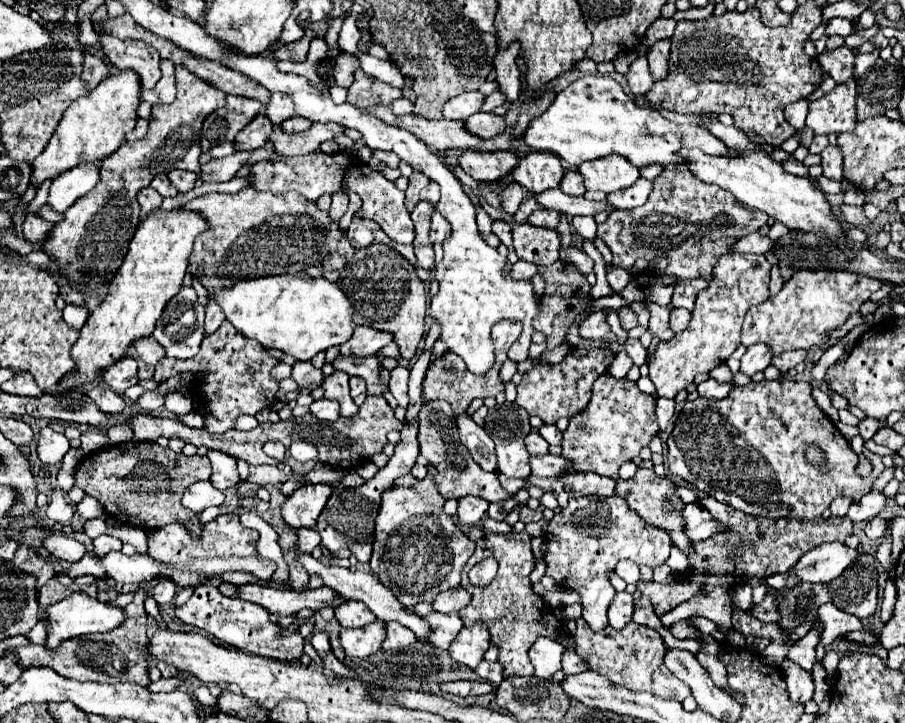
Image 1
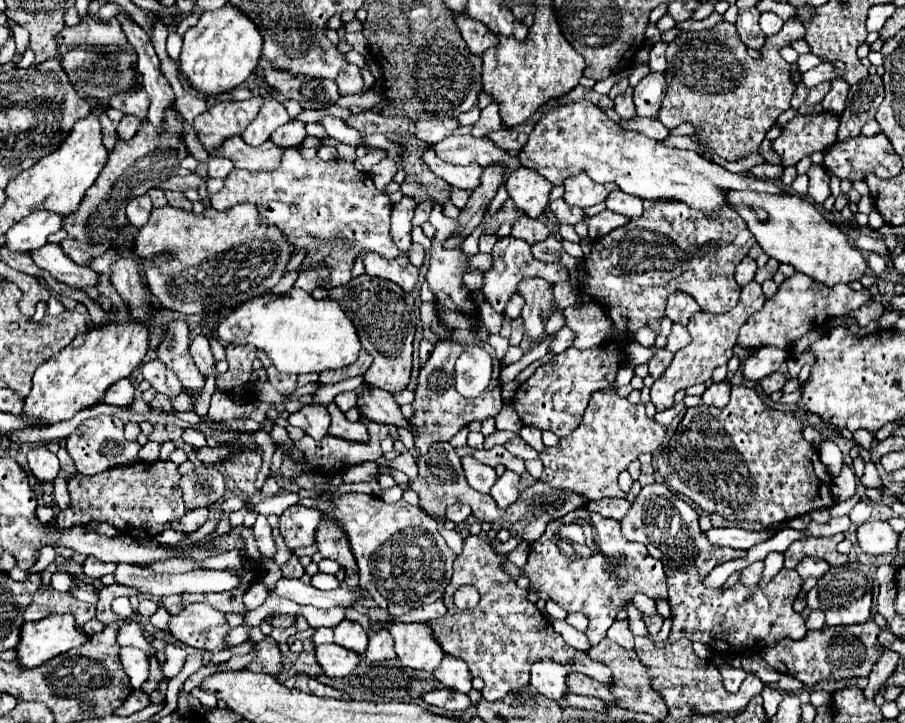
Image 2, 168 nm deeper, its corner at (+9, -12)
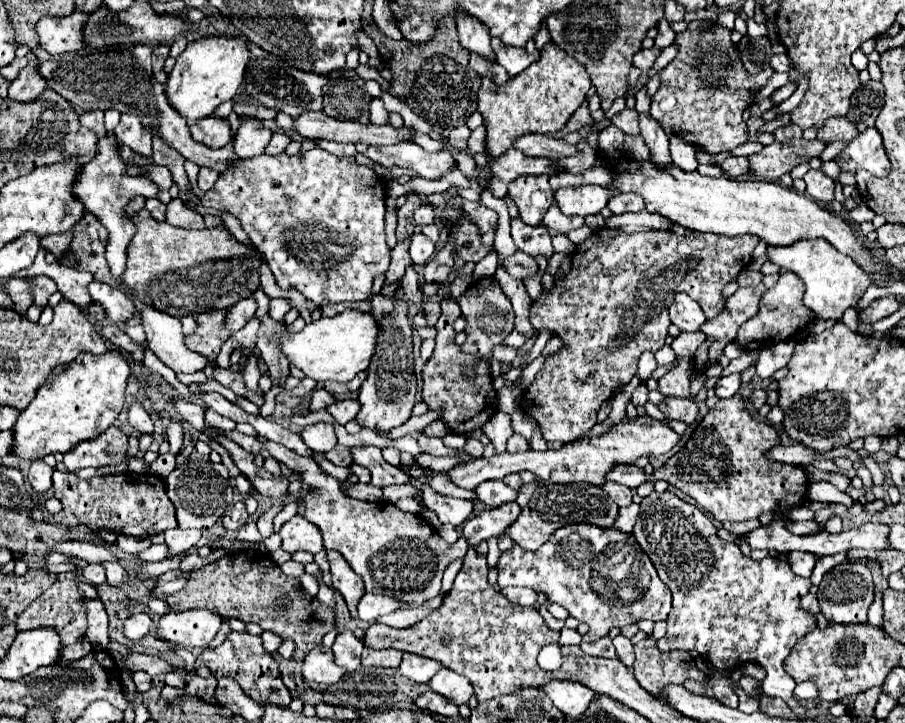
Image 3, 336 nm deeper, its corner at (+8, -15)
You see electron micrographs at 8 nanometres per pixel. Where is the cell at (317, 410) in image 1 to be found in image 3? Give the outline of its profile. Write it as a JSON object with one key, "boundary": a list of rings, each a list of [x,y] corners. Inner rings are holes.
{"boundary":[[[323,422],[313,424],[313,426],[305,426],[305,430],[303,430],[301,436],[303,436],[303,442],[311,450],[321,452],[321,454],[329,452],[337,444],[337,436],[335,436],[333,426],[331,424],[323,424]]]}

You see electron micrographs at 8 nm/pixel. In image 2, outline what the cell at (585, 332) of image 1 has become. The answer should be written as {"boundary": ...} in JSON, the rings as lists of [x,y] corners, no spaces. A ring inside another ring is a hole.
{"boundary":[[[562,327],[562,329],[556,333],[554,341],[550,343],[550,351],[552,351],[552,353],[562,353],[562,351],[566,351],[568,347],[572,347],[572,343],[574,343],[574,333],[572,333],[568,327]]]}

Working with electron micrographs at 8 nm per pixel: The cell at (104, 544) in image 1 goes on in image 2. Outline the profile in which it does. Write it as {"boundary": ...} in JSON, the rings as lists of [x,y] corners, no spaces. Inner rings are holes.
{"boundary":[[[86,557],[86,561],[84,561],[82,567],[84,567],[84,573],[86,573],[88,577],[92,577],[92,579],[100,579],[102,575],[112,573],[112,571],[116,569],[114,563],[102,563],[102,561],[98,561],[96,557]]]}

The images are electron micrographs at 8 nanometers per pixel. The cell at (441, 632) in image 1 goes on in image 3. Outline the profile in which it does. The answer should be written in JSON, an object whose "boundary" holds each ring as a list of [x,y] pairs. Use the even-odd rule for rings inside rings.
{"boundary":[[[405,652],[403,660],[401,660],[401,674],[419,684],[427,684],[437,674],[439,668],[441,668],[441,664],[437,660],[415,656],[409,652]]]}

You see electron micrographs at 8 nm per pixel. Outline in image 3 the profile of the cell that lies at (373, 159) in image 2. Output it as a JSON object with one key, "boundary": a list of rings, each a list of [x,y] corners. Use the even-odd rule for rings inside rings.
{"boundary":[[[399,142],[391,146],[369,146],[363,152],[369,160],[391,168],[391,166],[401,166],[401,168],[411,168],[419,176],[427,180],[437,180],[451,168],[455,168],[455,158],[449,152],[427,152],[421,146],[413,142]]]}

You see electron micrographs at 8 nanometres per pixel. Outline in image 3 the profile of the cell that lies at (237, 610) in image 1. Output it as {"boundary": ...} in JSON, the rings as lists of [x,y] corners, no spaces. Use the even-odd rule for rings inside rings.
{"boundary":[[[211,610],[169,612],[161,616],[157,638],[183,648],[207,648],[221,626],[221,616]]]}

